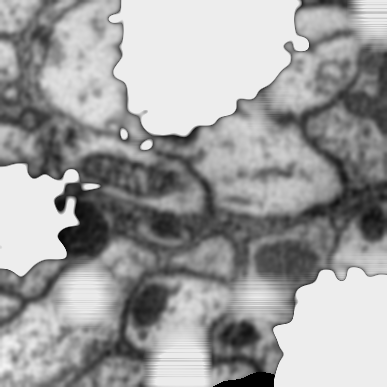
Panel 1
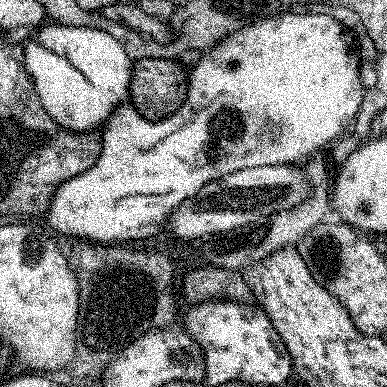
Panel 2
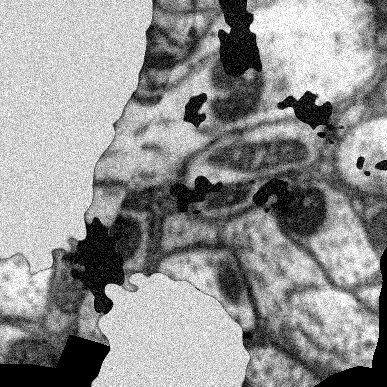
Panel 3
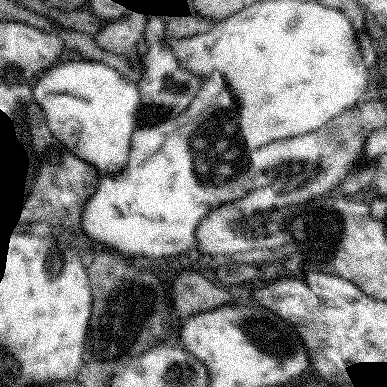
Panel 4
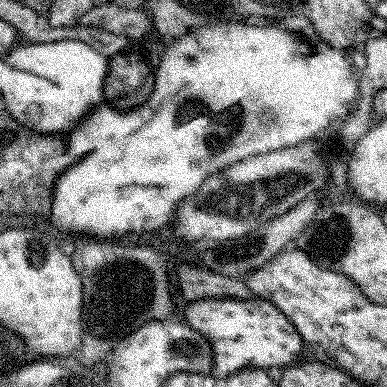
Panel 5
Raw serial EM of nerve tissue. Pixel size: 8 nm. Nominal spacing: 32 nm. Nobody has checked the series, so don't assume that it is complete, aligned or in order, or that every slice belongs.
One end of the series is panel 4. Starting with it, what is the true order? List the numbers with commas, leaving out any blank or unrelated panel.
4, 1, 3, 5, 2

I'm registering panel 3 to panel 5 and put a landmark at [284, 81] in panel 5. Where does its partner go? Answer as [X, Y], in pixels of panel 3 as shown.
[309, 51]

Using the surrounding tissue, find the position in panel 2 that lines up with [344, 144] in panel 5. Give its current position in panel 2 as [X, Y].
[336, 163]

